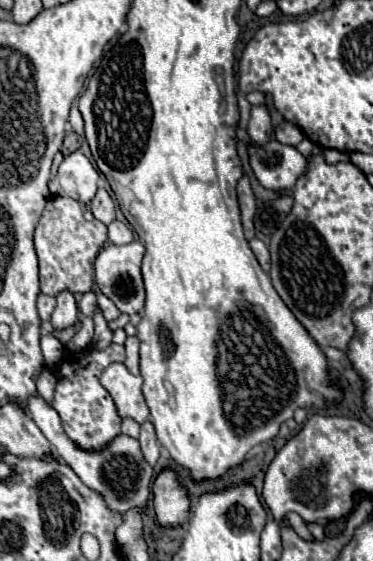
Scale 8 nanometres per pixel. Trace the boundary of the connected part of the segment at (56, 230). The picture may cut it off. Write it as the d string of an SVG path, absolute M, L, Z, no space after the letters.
M54 196L48 200L44 214L36 226L34 246L40 260L42 294L56 296L62 290L86 294L94 284L94 258L106 244L106 226L98 220L86 222L82 208L72 198Z

